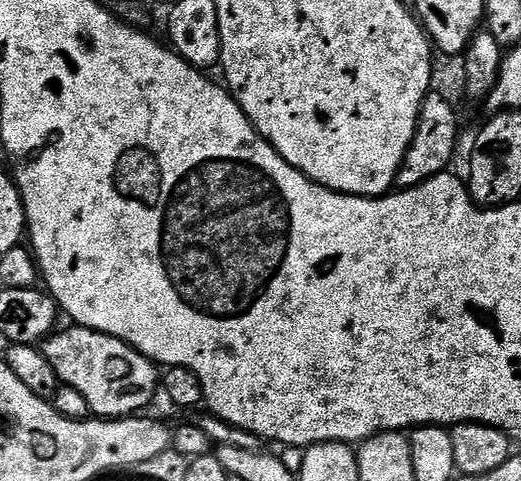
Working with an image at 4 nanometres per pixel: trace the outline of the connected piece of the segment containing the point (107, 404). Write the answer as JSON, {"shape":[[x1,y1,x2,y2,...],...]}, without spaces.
{"shape":[[82,327,70,328,60,328,52,333,42,342,41,348,60,382,80,392,96,418,130,418,154,399,155,392,160,392,161,373,151,358,108,333]]}

